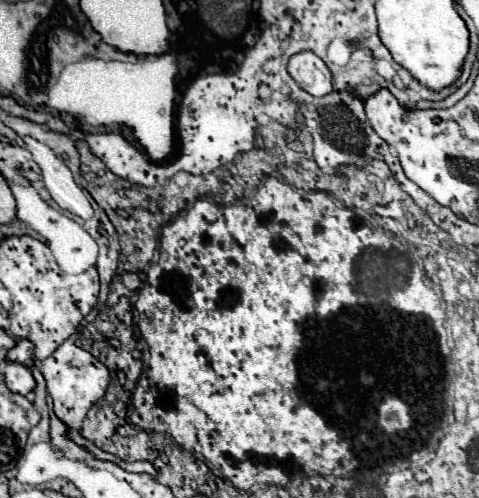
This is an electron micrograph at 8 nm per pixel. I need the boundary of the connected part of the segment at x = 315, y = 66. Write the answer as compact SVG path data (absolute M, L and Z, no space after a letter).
M304 50L288 60L288 74L312 96L324 96L332 90L332 78L326 64L312 52Z

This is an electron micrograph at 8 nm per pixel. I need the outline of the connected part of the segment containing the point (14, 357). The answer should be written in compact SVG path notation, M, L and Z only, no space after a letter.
M18 338L16 346L8 352L8 360L12 362L24 362L26 358L34 356L34 344L28 338Z

